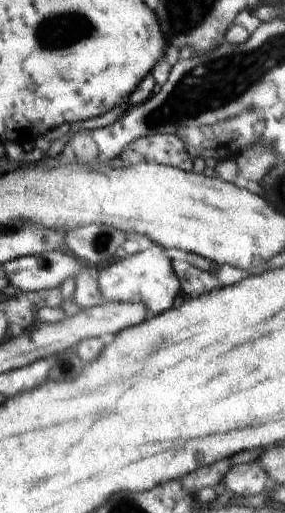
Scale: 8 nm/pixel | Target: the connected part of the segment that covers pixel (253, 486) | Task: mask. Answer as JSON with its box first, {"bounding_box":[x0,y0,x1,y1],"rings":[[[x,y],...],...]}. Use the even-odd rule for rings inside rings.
{"bounding_box":[223,459,268,496],"rings":[[[258,459],[235,465],[223,476],[227,491],[240,496],[254,496],[265,489],[268,473],[258,464]]]}

